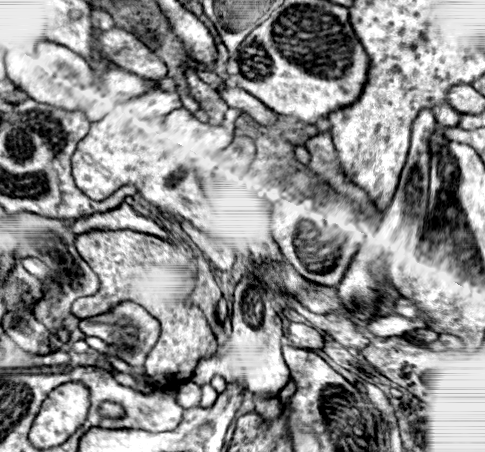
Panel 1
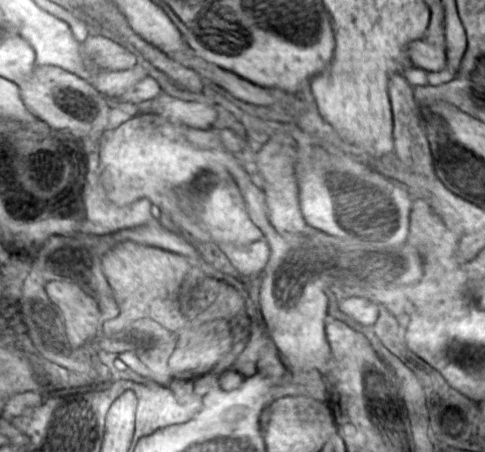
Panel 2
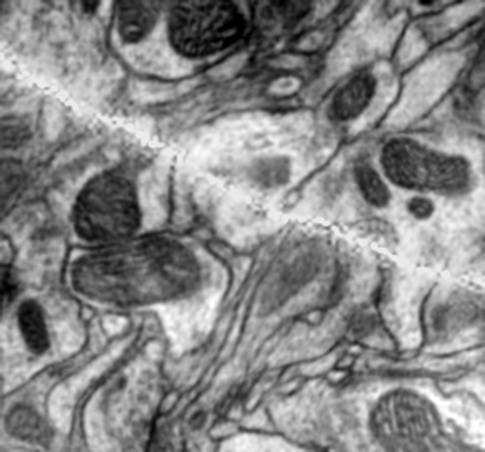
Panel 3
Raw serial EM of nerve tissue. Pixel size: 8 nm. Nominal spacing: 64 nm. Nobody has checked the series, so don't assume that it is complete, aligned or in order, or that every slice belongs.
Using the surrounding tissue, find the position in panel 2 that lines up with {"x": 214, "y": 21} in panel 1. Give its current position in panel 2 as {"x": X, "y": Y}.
{"x": 167, "y": 0}

